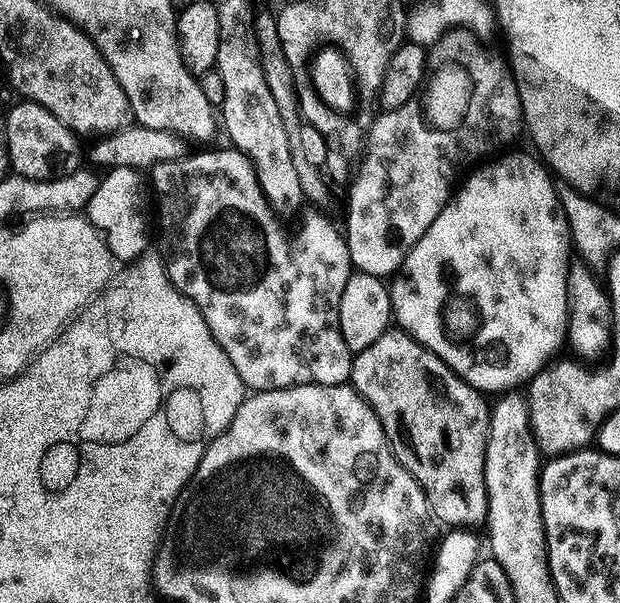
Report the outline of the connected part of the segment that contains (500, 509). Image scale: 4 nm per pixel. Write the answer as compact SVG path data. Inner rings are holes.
M520 390L506 391L489 412L489 444L485 450L485 491L489 495L489 547L494 556L499 553L546 553L545 526L541 520L541 488L539 476L543 456L537 449L533 425L529 416L529 400Z

